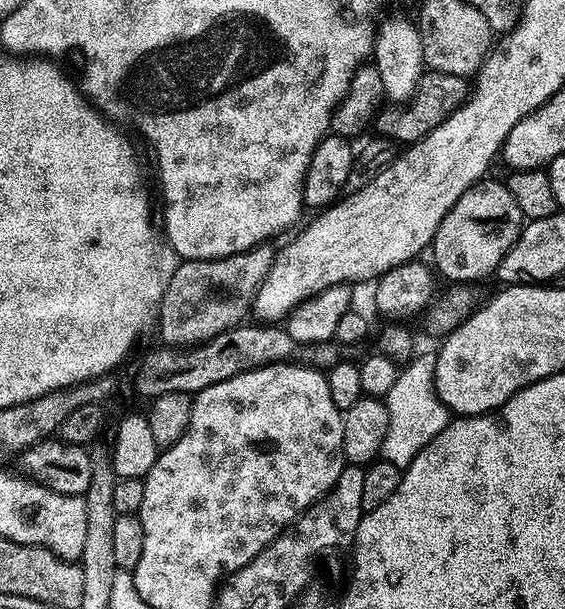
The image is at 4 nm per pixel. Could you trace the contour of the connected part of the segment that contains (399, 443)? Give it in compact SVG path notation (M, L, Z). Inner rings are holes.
M420 352L402 366L397 375L397 383L388 391L385 398L389 411L389 431L385 431L382 460L393 463L400 471L407 468L419 452L424 449L441 431L445 431L449 420L449 410L435 390L437 363L435 353Z

